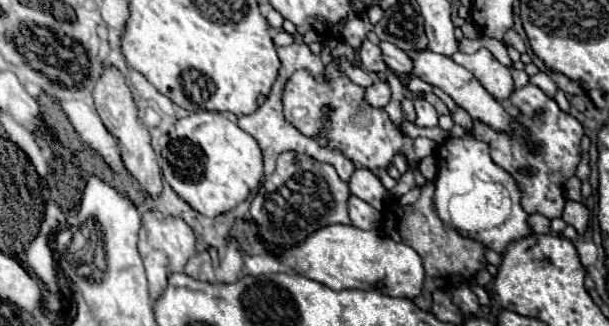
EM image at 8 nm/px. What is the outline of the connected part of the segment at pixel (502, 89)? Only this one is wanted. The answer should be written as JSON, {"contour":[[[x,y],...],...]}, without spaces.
{"contour":[[[481,47],[477,53],[467,55],[457,51],[457,55],[451,57],[455,63],[463,65],[465,69],[469,69],[475,79],[481,81],[481,85],[493,93],[499,101],[509,99],[515,93],[515,81],[511,77],[511,69],[507,69],[505,65],[501,65],[491,53],[489,49]]]}

